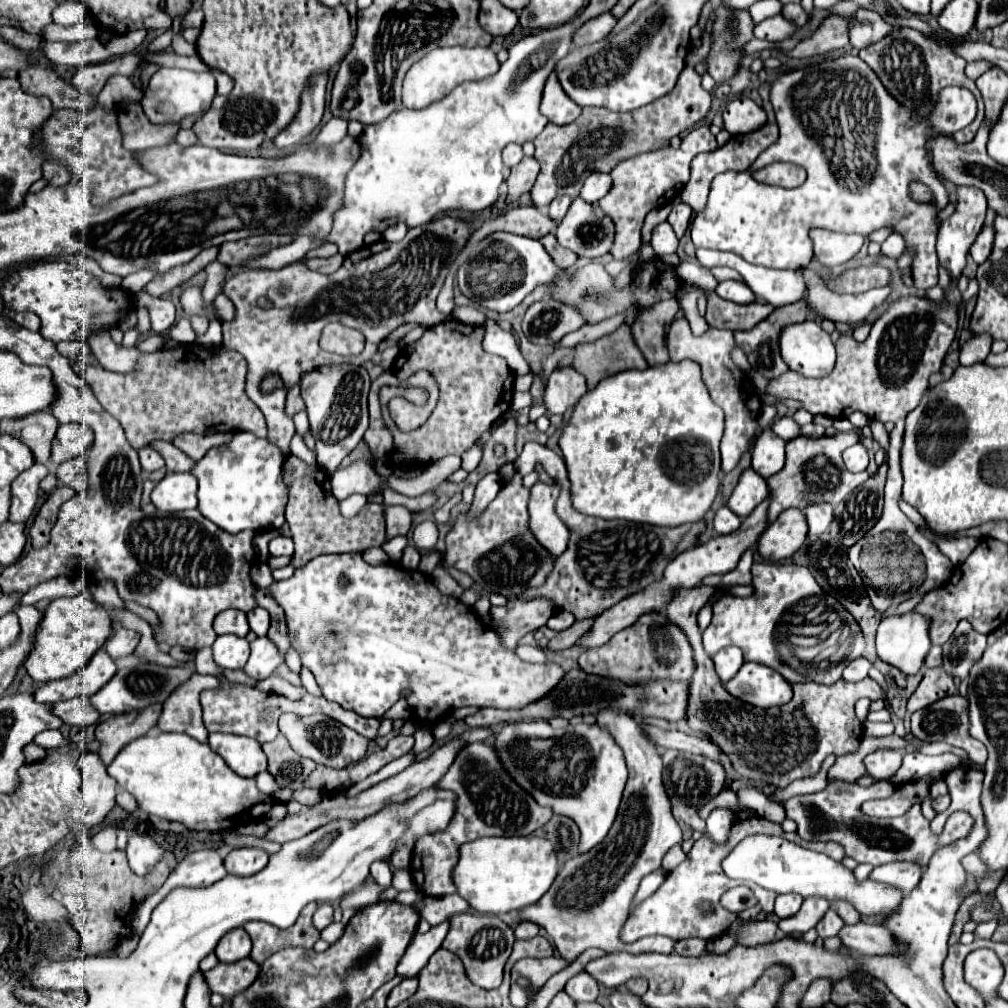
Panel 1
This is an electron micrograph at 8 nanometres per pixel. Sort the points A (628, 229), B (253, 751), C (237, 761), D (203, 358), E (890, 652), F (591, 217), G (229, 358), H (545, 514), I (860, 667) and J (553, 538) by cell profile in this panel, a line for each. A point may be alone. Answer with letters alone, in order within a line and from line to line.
A
B C
D G
E
F
H J
I

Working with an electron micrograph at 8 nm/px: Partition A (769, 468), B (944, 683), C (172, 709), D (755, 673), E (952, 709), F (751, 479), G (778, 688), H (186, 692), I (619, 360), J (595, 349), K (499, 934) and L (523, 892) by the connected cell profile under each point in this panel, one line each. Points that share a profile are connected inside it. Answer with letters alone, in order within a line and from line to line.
A
B
C H
D G
E
F
I J
K
L

